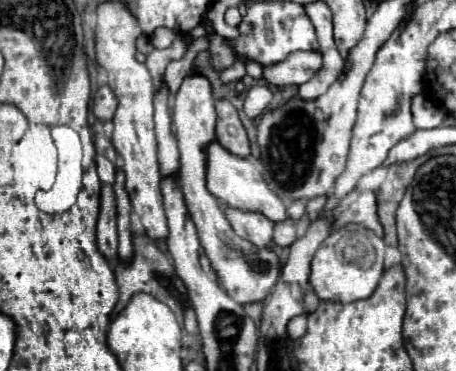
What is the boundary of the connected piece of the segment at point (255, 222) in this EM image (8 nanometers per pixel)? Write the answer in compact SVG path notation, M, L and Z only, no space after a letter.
M226 207L224 213L238 237L250 241L258 249L270 247L272 233L274 233L274 223L270 219L266 219L260 213L248 213L248 211L232 209L232 207Z

